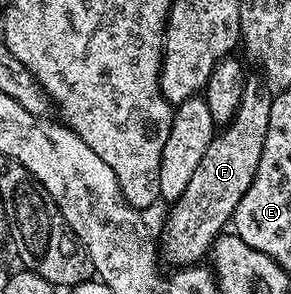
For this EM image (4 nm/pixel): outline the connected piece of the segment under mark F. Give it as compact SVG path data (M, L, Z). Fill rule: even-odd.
M249 75L242 86L238 110L228 124L213 135L212 145L202 154L186 190L175 197L176 205L164 220L164 229L158 232L158 252L173 269L196 266L212 251L212 244L229 227L242 194L250 190L250 182L258 172L266 130L270 130L270 106L273 89L263 75ZM264 79L264 80L263 80Z

